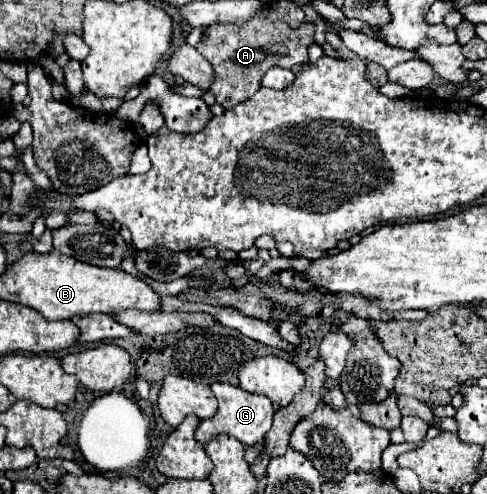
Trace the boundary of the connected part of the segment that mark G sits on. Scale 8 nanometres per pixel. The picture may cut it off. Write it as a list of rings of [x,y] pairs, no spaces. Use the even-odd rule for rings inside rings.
[[[215,383],[215,385],[211,385],[211,391],[219,401],[219,409],[211,419],[201,421],[201,425],[199,425],[197,433],[195,433],[195,437],[201,443],[209,443],[211,439],[215,439],[221,433],[233,435],[245,445],[257,445],[257,443],[261,443],[265,439],[265,433],[271,429],[273,415],[275,415],[275,407],[273,407],[271,399],[267,399],[263,395],[249,393],[249,391],[245,391],[245,389],[237,387],[237,385],[229,385],[229,383]]]

